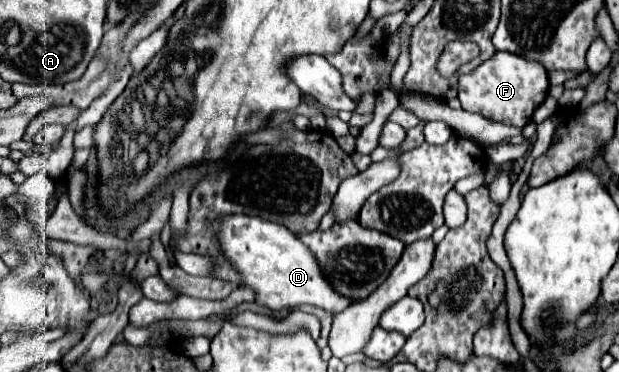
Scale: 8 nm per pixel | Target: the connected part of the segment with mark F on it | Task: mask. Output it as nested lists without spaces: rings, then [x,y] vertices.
[[[497,51],[491,59],[483,61],[479,69],[459,77],[457,97],[465,111],[479,113],[513,127],[525,127],[527,121],[531,121],[533,111],[545,101],[547,89],[549,79],[545,67],[519,55]]]

